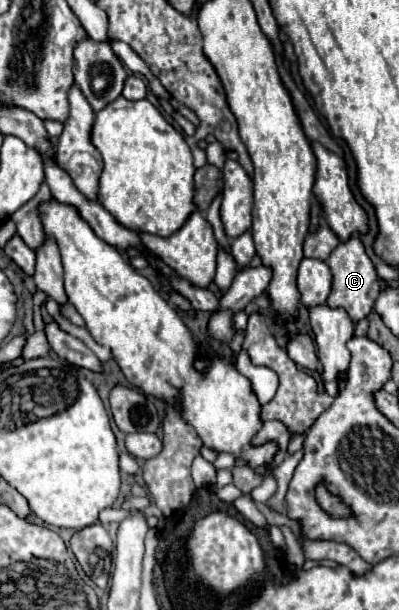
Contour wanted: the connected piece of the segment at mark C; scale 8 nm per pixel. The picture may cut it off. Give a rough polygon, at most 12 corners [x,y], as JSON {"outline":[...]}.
{"outline":[[358,234],[328,256],[328,306],[370,314],[378,276]]}

